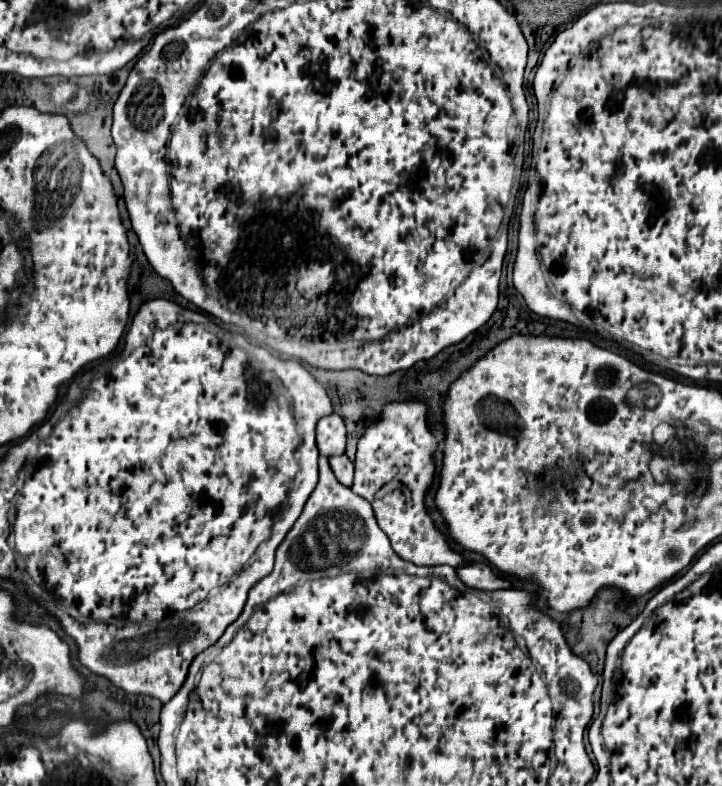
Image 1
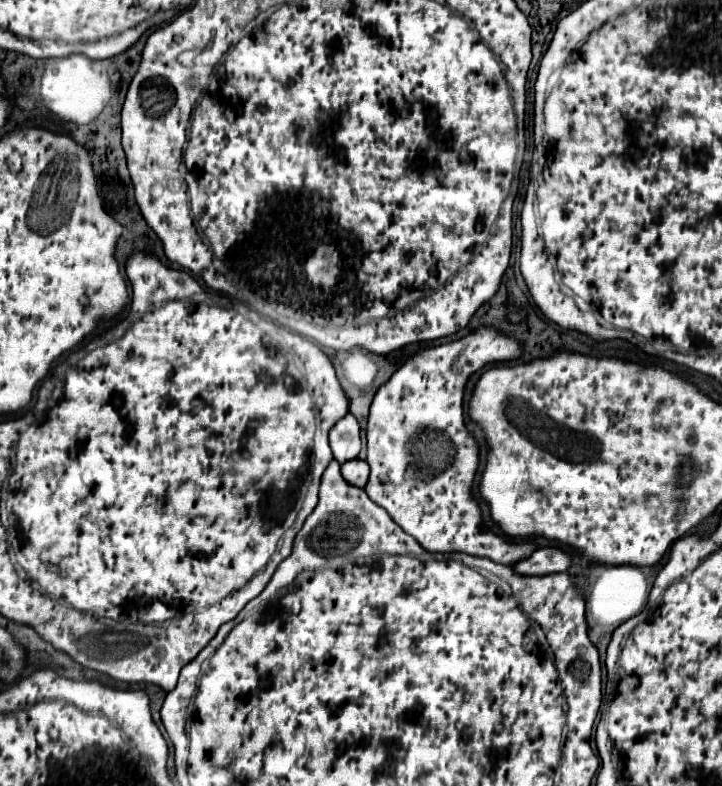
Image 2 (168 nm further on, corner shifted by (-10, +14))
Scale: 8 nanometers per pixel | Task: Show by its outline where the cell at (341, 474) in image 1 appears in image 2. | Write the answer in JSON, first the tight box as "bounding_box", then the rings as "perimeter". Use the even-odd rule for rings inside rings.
{"bounding_box":[341,460,369,488],"perimeter":[[[363,460],[347,462],[347,464],[341,466],[341,474],[343,474],[343,478],[345,478],[351,486],[365,488],[367,478],[369,478],[369,464],[363,462]]]}

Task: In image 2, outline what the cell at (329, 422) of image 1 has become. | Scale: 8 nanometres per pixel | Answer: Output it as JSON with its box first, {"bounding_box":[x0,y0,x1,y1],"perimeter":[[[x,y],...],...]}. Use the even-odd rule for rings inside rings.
{"bounding_box":[329,414,361,464],"perimeter":[[[347,414],[341,422],[337,422],[337,426],[333,426],[333,430],[329,432],[329,444],[339,464],[345,464],[359,456],[361,438],[359,438],[359,424],[353,414]]]}

